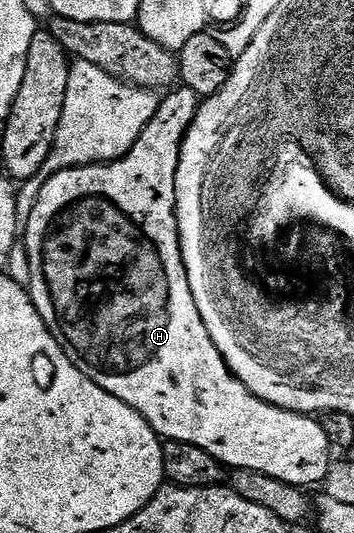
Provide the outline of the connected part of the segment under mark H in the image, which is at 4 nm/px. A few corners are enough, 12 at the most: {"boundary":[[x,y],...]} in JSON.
{"boundary":[[174,88],[24,222],[30,299],[159,438],[325,483],[319,419],[260,400],[192,298]]}

